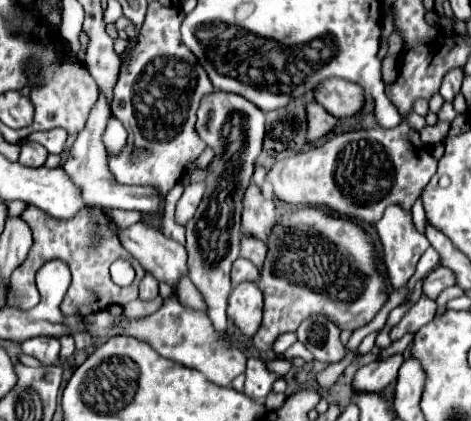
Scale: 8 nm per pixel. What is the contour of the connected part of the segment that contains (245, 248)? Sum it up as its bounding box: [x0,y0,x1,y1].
[240,235,264,267]

